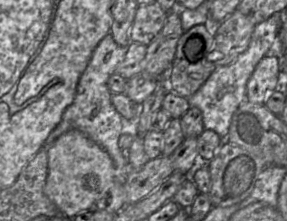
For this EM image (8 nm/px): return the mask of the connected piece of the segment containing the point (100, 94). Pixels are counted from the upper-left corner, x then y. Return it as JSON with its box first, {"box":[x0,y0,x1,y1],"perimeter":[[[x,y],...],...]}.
{"box":[43,33,127,177],"perimeter":[[[110,33],[100,41],[79,79],[73,101],[63,113],[59,123],[48,135],[43,148],[48,148],[63,133],[70,130],[79,130],[110,155],[116,169],[119,171],[119,177],[127,173],[127,152],[123,152],[118,144],[122,134],[122,117],[112,104],[112,93],[108,88],[108,79],[115,73],[126,52],[127,47],[119,46]]]}

